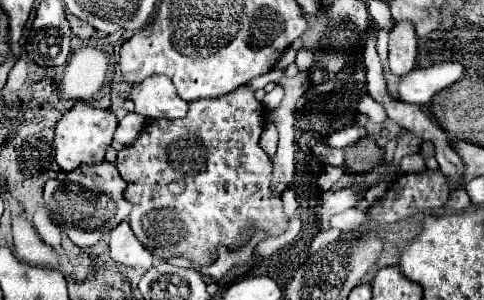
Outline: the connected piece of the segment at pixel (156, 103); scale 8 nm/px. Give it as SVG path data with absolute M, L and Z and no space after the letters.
M151 76L133 86L131 100L135 102L135 112L145 118L175 120L187 114L187 102L179 98L167 76Z

